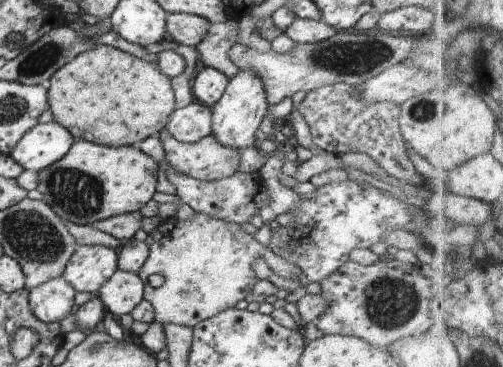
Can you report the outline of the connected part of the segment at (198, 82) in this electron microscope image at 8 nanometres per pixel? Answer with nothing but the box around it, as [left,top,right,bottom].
[192,66,229,108]

